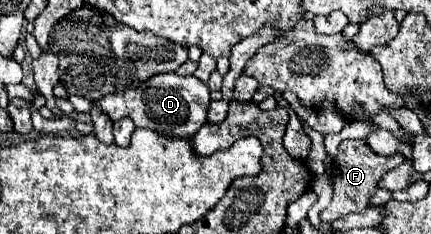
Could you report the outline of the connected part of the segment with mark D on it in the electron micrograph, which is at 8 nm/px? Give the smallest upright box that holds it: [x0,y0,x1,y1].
[95,74,209,136]

